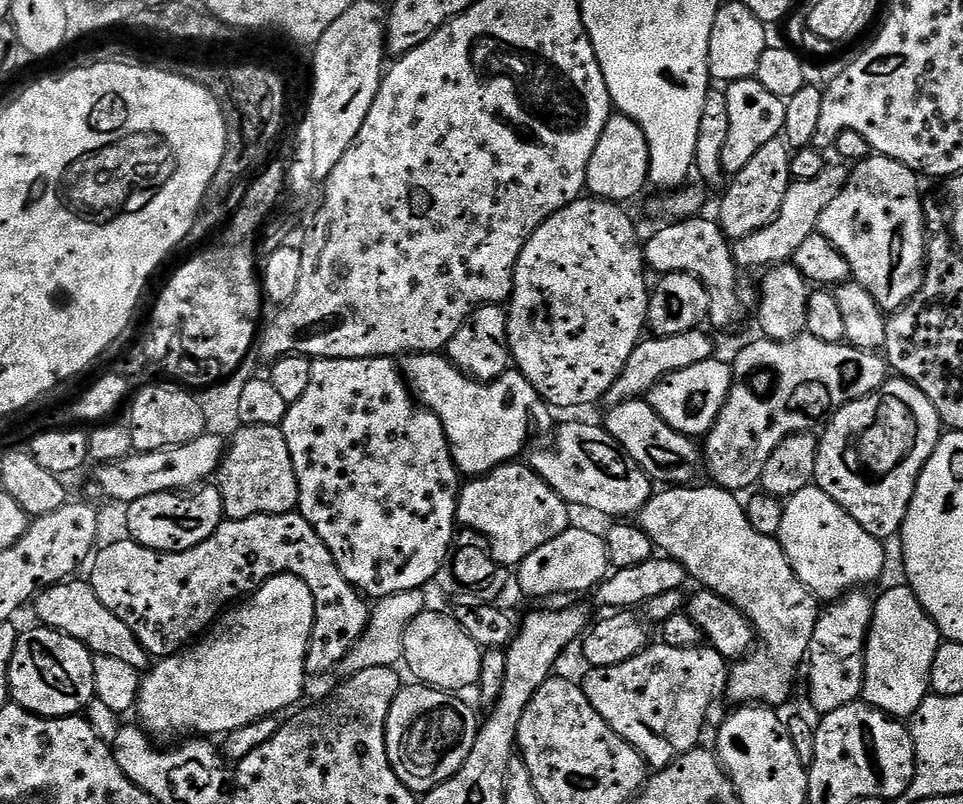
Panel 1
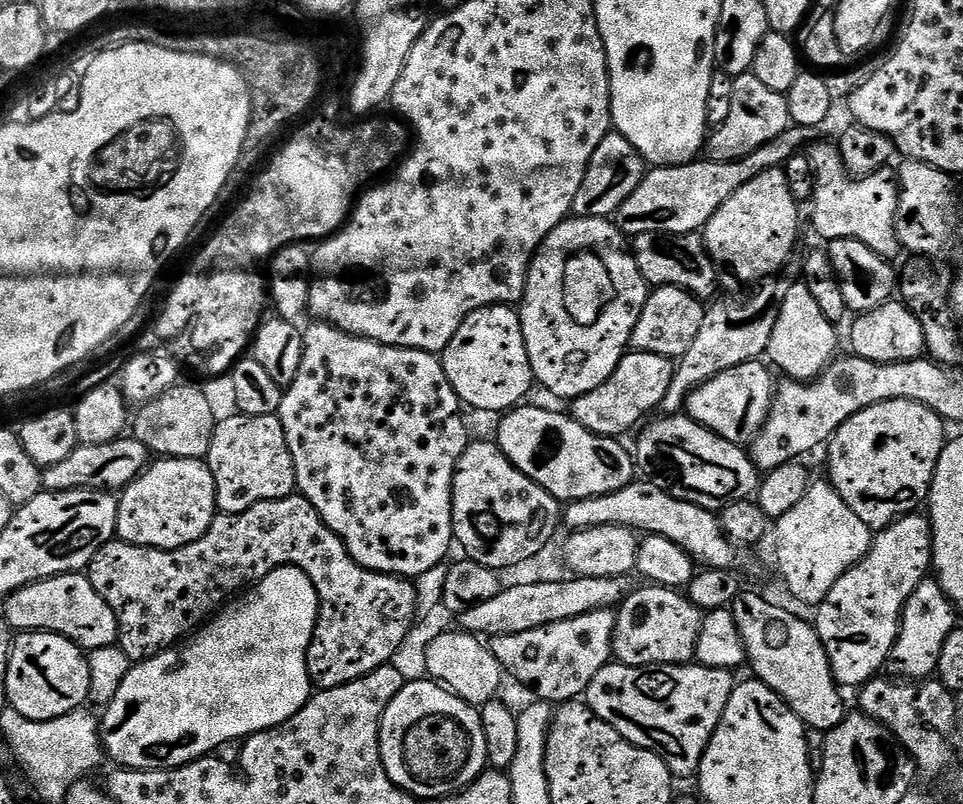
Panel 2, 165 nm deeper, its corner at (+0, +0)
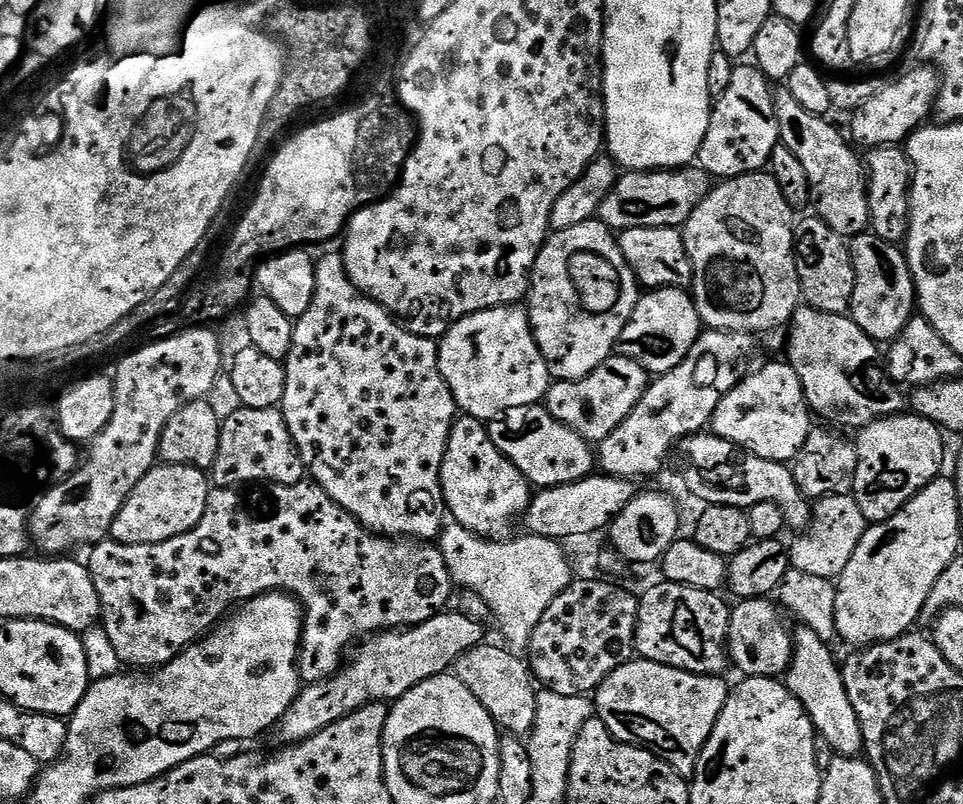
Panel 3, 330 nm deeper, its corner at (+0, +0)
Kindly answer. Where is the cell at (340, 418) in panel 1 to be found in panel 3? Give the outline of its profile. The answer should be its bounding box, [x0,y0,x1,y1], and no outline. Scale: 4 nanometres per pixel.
[279,251,458,542]

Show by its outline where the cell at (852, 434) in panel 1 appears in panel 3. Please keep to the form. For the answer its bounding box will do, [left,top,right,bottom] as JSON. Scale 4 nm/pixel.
[851,414,945,524]

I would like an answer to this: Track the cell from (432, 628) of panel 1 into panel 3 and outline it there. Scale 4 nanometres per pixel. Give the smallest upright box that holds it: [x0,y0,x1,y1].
[454,642,538,738]

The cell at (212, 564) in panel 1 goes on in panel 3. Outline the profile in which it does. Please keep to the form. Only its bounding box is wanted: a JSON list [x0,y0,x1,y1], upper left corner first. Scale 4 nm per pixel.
[86,482,454,685]

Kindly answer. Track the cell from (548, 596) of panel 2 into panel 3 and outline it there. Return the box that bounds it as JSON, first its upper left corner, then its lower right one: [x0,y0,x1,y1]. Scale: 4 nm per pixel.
[279,610,485,746]

